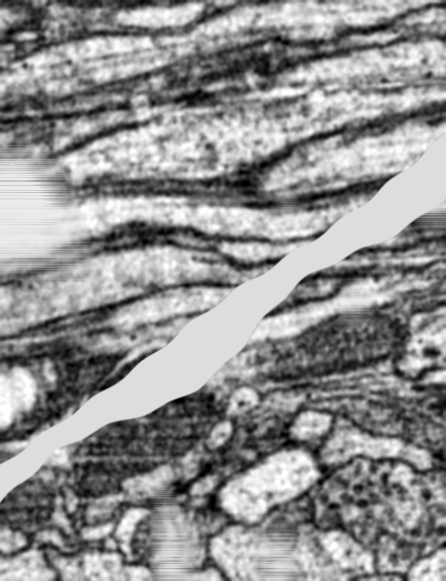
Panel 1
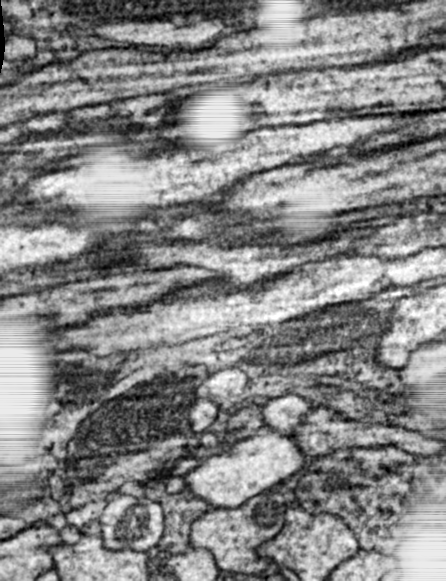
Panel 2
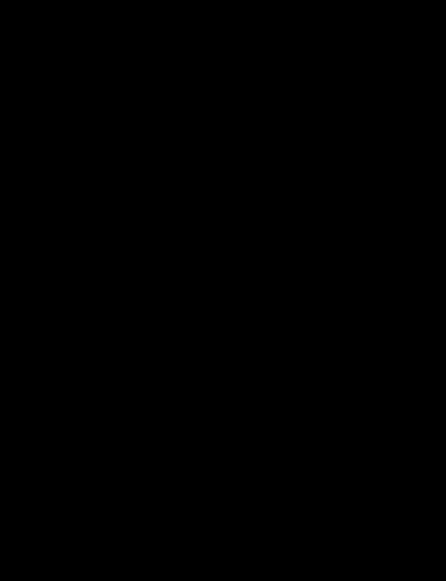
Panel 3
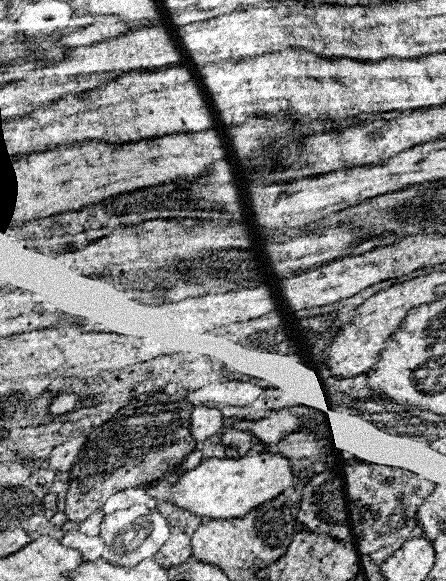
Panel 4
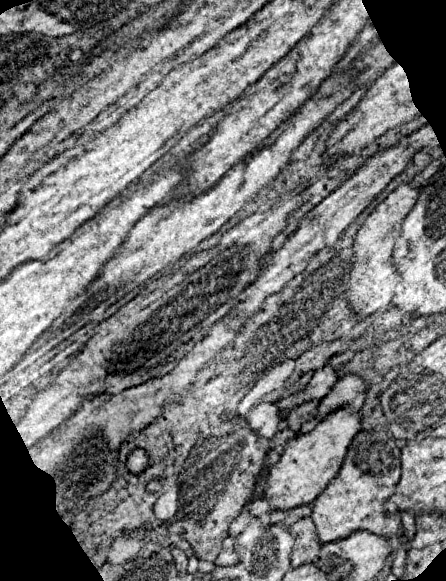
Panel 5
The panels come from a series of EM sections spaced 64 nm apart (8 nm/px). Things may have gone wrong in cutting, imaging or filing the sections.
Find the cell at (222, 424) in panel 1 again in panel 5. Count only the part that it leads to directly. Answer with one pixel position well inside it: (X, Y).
(263, 420)

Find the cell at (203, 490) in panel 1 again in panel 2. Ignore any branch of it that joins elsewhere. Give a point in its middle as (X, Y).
(183, 466)

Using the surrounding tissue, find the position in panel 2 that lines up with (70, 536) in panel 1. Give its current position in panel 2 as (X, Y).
(60, 521)

